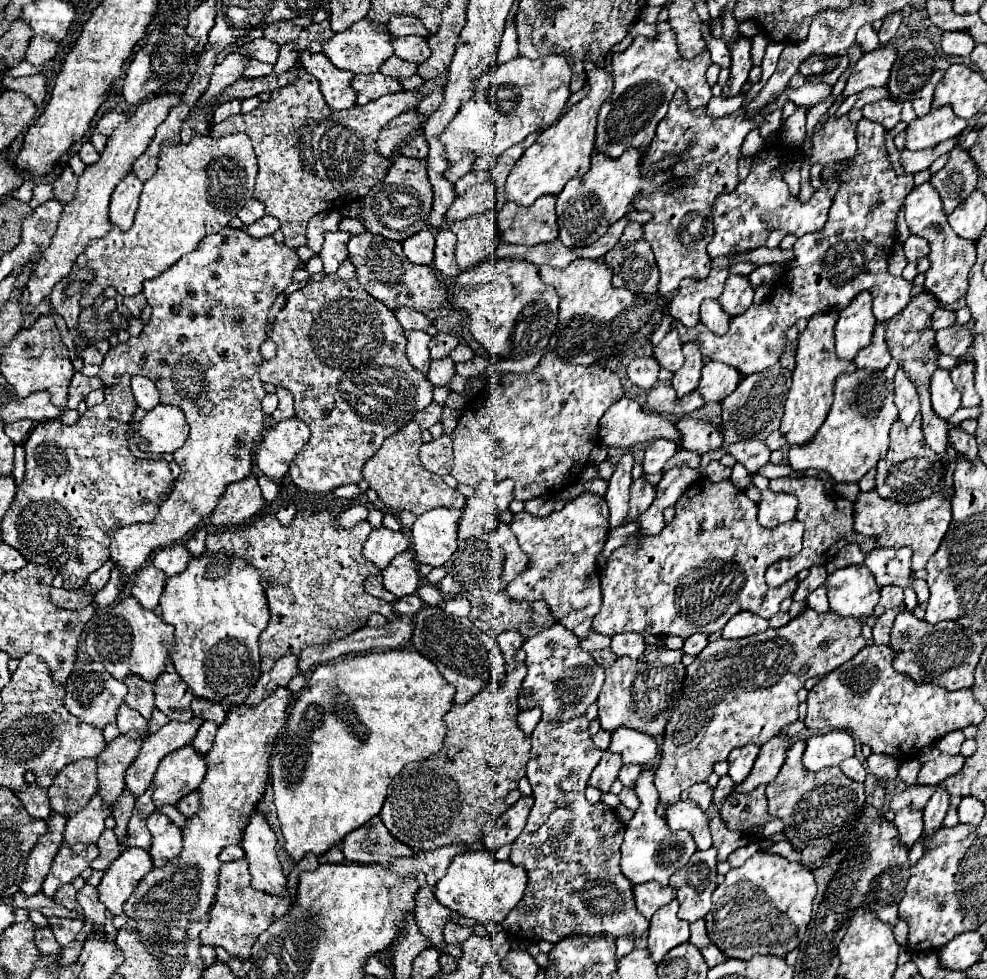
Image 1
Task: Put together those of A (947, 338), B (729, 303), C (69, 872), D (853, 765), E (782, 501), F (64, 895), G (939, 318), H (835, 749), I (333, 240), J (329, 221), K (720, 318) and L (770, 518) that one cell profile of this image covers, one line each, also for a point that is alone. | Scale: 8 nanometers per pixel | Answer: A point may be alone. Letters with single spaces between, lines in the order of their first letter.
A
B
C
D
E L
F
G
H
I
J
K

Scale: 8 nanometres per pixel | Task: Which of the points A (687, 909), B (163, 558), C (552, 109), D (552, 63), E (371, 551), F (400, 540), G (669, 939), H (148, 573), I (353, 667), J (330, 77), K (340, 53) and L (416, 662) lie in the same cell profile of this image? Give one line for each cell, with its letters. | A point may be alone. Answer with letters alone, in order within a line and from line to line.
A
B
C D
E F
G
H
I L
J
K

